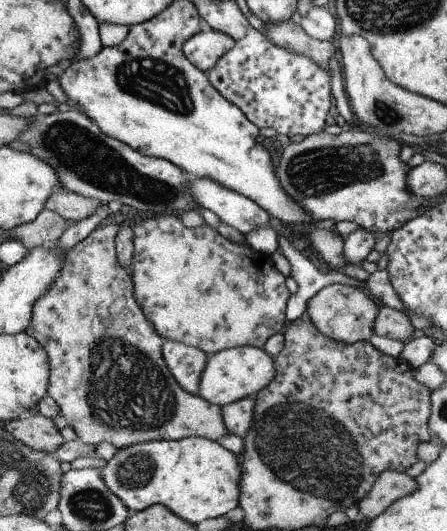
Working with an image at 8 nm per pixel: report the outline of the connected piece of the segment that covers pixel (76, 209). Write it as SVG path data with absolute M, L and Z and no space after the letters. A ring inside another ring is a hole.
M60 188L45 202L45 208L56 211L62 218L69 222L91 217L99 208L101 202L92 197L85 197L77 192Z

